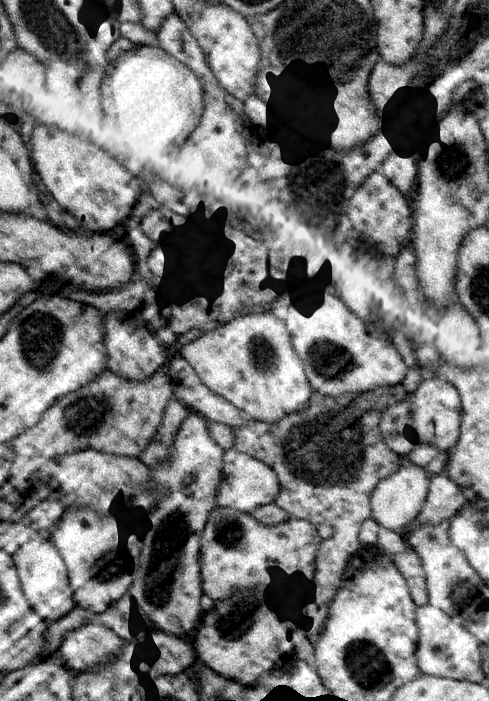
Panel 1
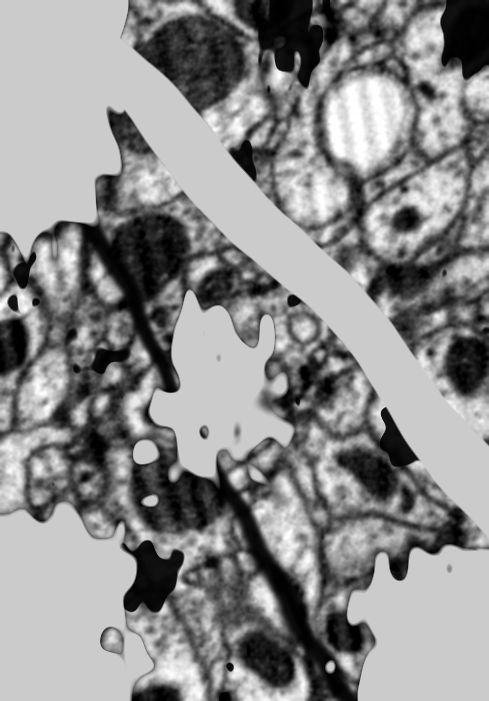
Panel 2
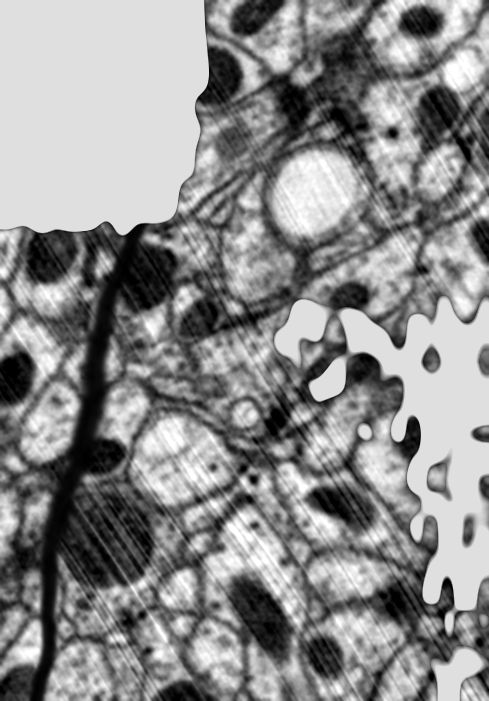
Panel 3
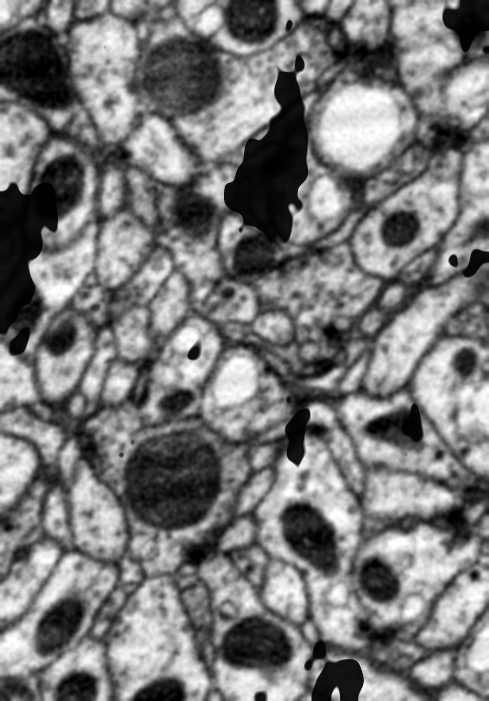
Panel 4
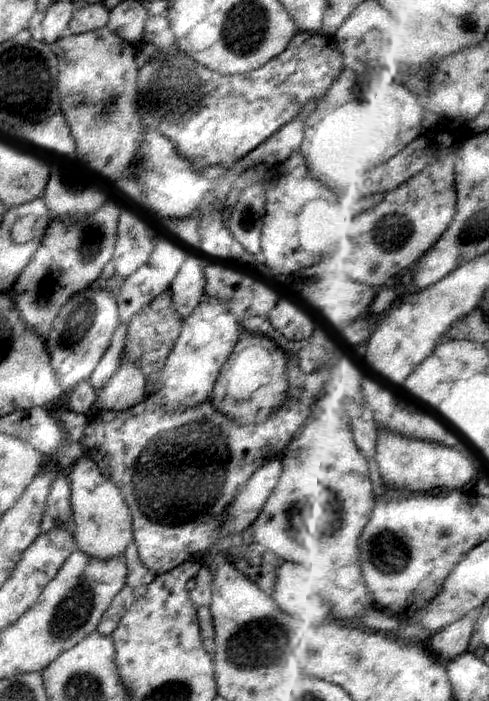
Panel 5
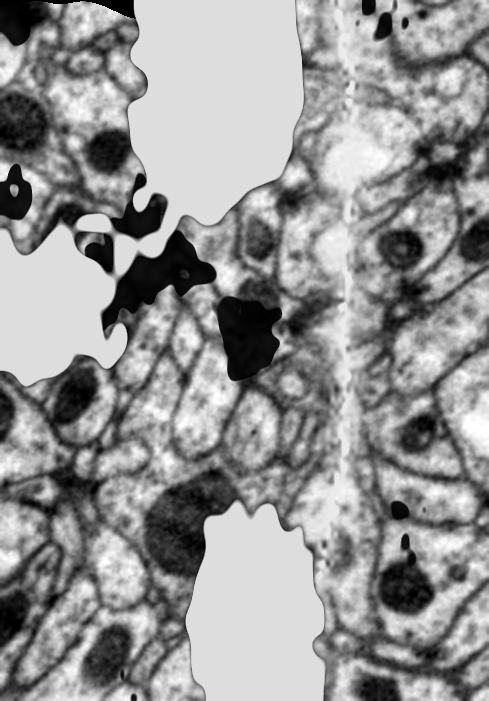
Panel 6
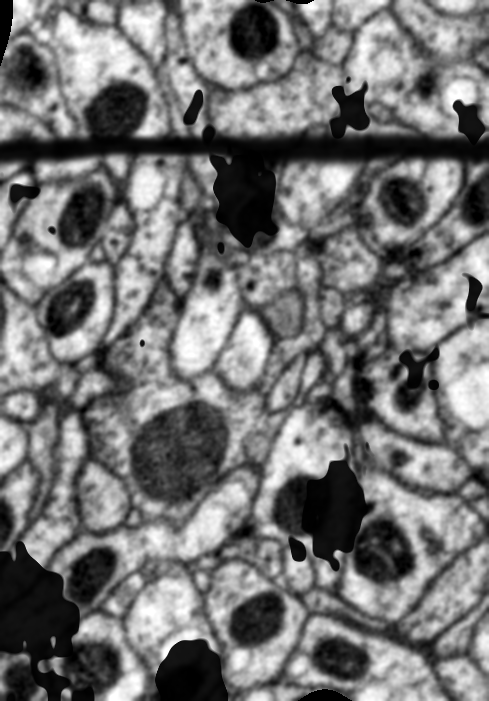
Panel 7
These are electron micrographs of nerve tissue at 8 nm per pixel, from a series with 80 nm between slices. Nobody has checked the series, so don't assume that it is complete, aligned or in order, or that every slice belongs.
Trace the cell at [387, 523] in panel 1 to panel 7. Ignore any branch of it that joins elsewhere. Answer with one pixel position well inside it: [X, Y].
[102, 497]

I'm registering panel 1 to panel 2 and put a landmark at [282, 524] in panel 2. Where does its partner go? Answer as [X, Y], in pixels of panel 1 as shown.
[184, 455]

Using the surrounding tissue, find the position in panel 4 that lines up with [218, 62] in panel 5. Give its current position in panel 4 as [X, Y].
[226, 45]

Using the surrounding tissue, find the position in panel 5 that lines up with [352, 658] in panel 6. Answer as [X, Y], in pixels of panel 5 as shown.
[327, 618]

